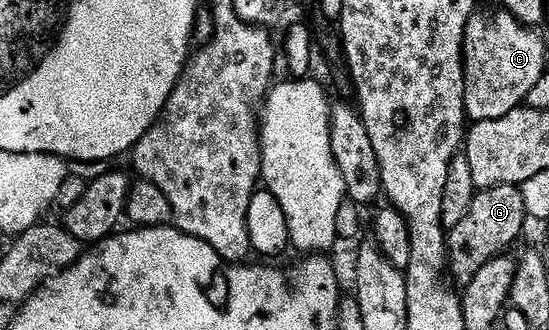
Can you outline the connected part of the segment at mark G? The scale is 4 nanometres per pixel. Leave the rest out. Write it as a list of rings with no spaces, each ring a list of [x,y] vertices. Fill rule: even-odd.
[[[505,184],[477,191],[467,217],[447,233],[449,275],[454,276],[459,285],[469,284],[482,266],[509,249],[507,247],[521,234],[525,222],[528,222],[528,215],[517,185]]]

